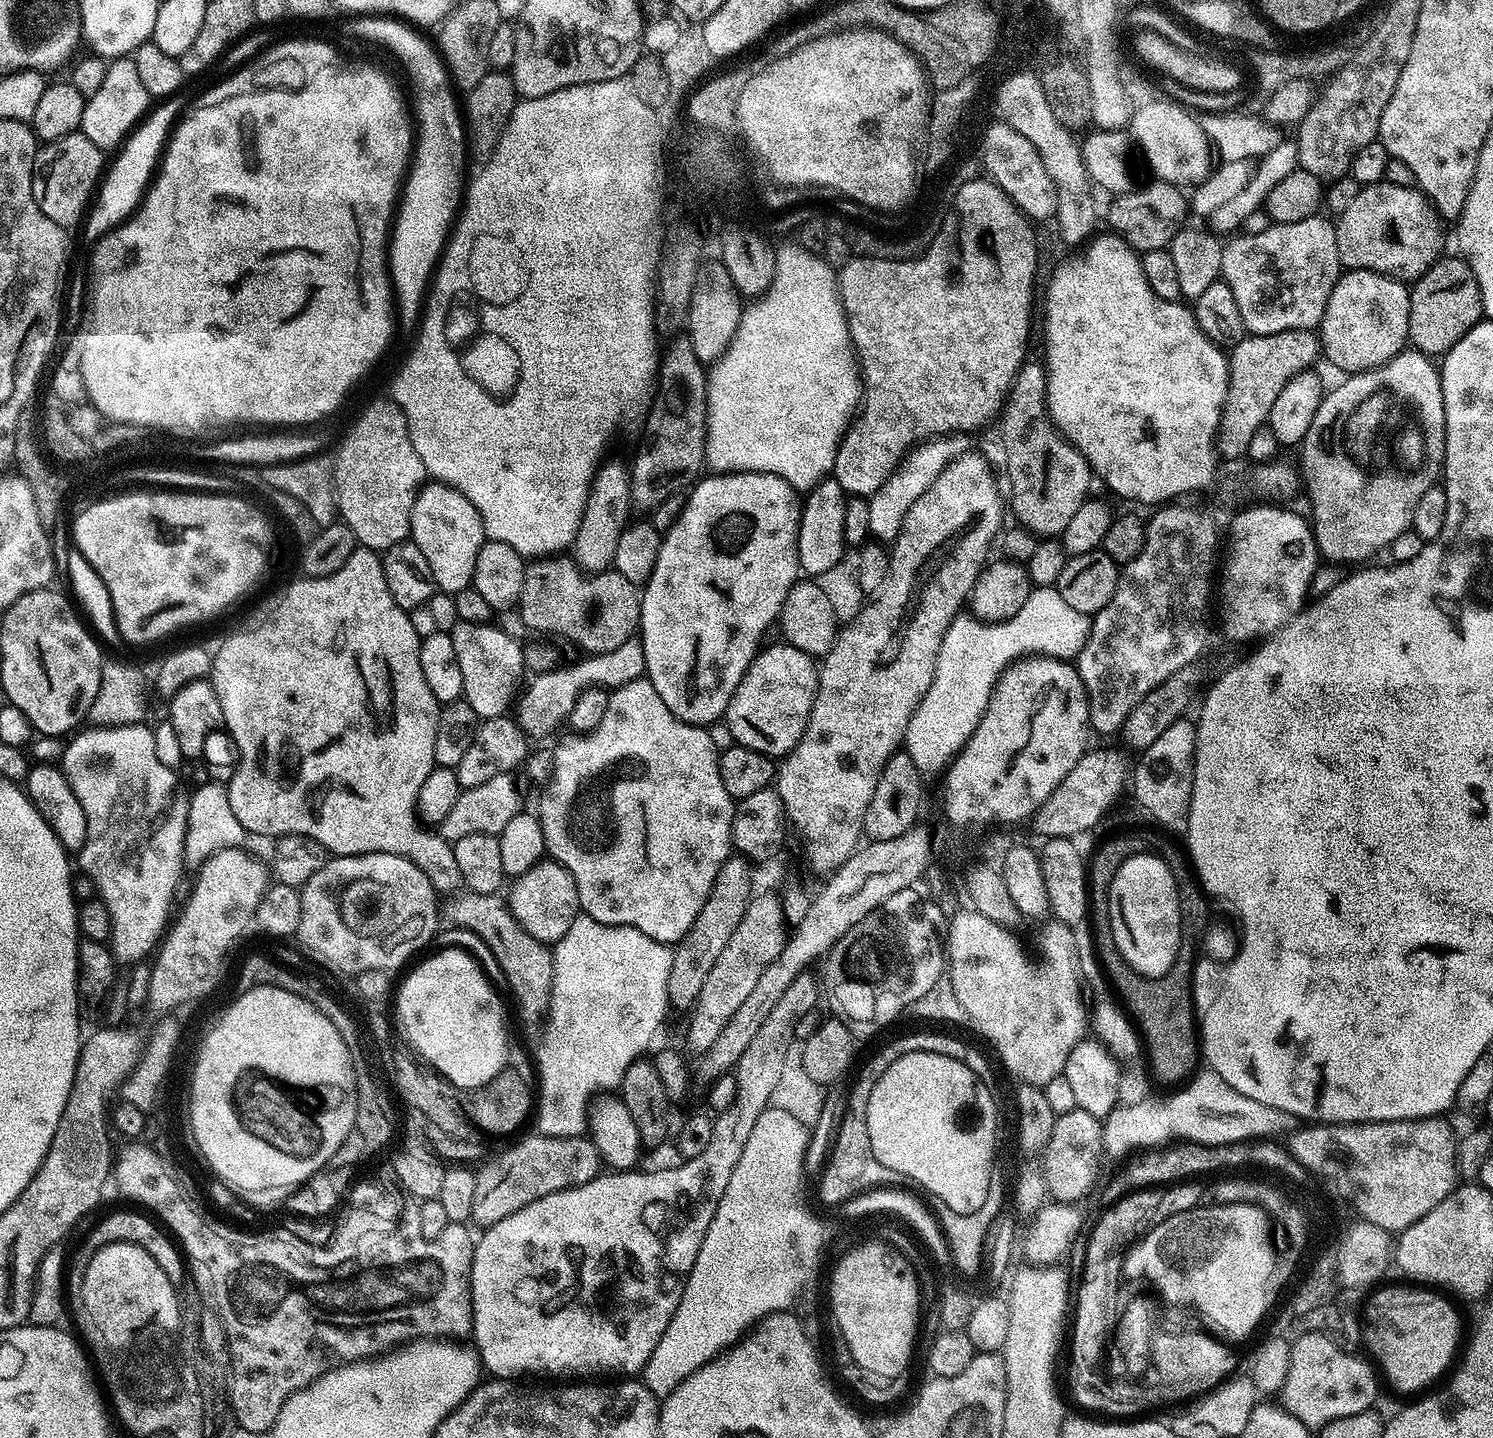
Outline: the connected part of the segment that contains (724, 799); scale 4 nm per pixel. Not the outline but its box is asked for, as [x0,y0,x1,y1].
[538,678,736,946]

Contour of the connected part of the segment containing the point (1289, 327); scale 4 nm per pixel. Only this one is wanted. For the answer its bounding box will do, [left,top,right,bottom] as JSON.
[1220,214,1342,336]

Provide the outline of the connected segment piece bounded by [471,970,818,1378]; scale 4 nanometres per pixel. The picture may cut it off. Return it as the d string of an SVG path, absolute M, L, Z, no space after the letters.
M805 971L794 978L782 993L782 998L774 1005L774 1010L766 1016L766 1020L754 1035L750 1044L738 1058L734 1075L737 1082L737 1097L726 1111L719 1113L712 1121L712 1133L709 1144L700 1154L689 1160L678 1163L677 1168L660 1168L657 1172L609 1171L595 1180L580 1184L576 1188L567 1188L554 1194L546 1194L530 1206L510 1214L510 1218L502 1218L502 1222L487 1225L484 1232L475 1241L472 1250L472 1331L476 1336L475 1351L485 1373L496 1378L524 1378L527 1372L553 1372L556 1378L596 1378L599 1372L617 1372L617 1377L632 1378L643 1373L650 1354L654 1354L654 1346L658 1346L658 1338L666 1334L666 1326L670 1326L670 1318L678 1306L680 1296L684 1292L684 1281L689 1270L698 1258L698 1250L702 1246L702 1238L706 1238L706 1230L710 1230L710 1222L718 1210L718 1202L722 1202L722 1194L726 1194L726 1186L730 1182L730 1174L734 1174L734 1166L738 1166L738 1158L742 1158L742 1150L746 1150L746 1138L750 1138L750 1130L761 1123L764 1108L771 1102L771 1095L777 1088L778 1078L783 1076L783 1063L790 1059L788 1047L794 1044L795 1026L807 1011L815 1009L816 992L818 996L818 980Z

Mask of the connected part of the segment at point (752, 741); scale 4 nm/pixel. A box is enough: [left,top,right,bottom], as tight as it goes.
[722,642,817,758]

